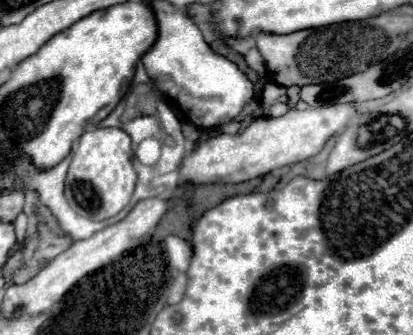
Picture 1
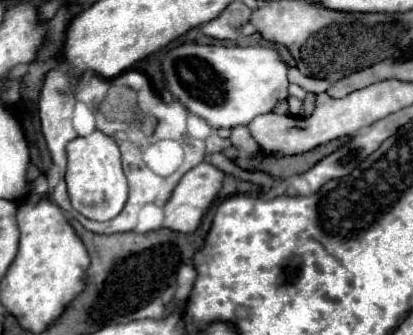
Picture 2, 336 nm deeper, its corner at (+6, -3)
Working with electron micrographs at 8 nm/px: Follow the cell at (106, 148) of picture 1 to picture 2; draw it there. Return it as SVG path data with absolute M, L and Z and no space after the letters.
M96 130L90 136L74 138L66 146L66 158L62 159L67 160L64 180L74 210L90 220L112 220L122 212L128 198L128 184L122 172L118 144L110 136Z

